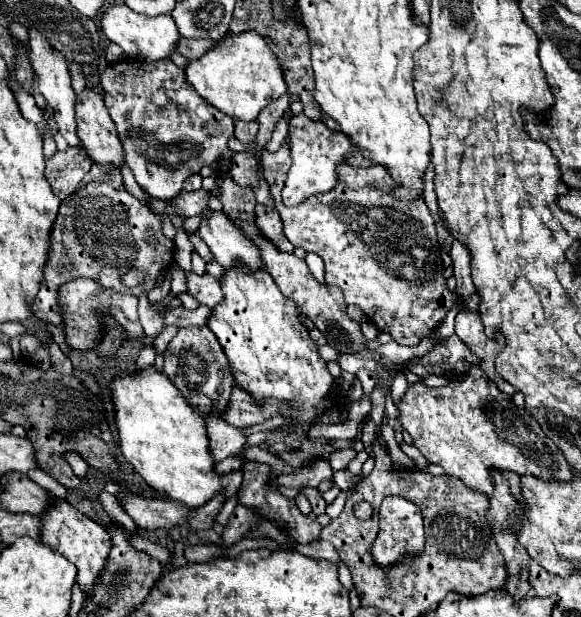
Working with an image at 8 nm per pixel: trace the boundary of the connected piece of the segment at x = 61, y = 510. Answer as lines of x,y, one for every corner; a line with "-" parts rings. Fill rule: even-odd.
54,497
54,505
50,505
50,509
46,509
46,513
42,513
40,523
42,523
40,525
40,541
44,545
50,545
64,557
68,557
78,567
78,577
76,577
78,585
88,595
90,587
94,585
94,579
100,575
104,561
110,553
110,535
106,533
106,529
102,525
94,523
92,519
88,519
86,515
82,515
80,511
76,511
62,497

